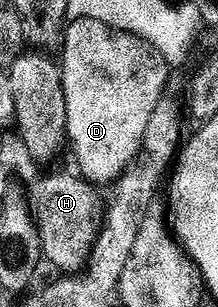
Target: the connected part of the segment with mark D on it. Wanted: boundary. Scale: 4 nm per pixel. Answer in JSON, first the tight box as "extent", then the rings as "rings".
{"extent":[59,18,170,186],"rings":[[[79,18],[66,23],[65,43],[59,49],[60,56],[59,67],[67,106],[65,134],[68,147],[73,147],[73,156],[81,167],[80,175],[97,186],[102,186],[108,180],[116,181],[142,151],[147,120],[166,91],[165,79],[170,69],[146,40],[140,40],[123,30],[115,30],[95,18]]]}

